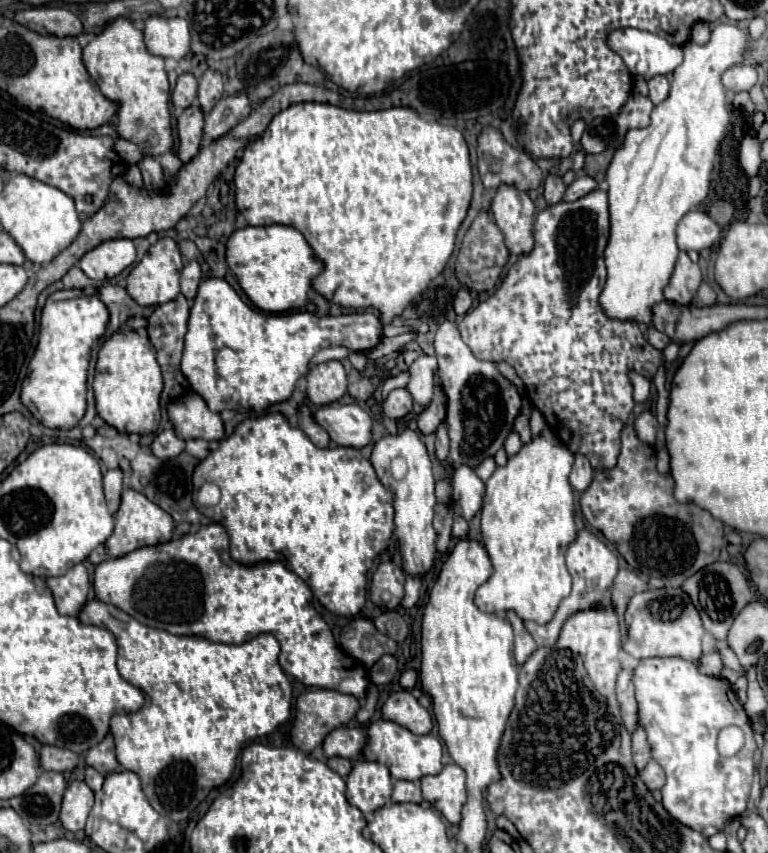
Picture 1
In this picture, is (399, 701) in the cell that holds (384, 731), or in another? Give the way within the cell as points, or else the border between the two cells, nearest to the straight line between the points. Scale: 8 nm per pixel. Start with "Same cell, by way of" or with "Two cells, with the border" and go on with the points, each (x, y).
Two cells, with the border (379, 717), (396, 722), (396, 724), (400, 724), (400, 726), (407, 728), (410, 732), (417, 735), (430, 733)

